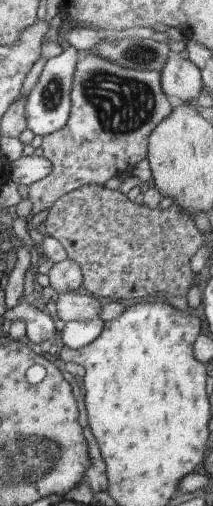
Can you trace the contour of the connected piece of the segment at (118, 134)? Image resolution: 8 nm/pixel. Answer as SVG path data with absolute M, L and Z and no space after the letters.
M81 53L74 72L72 84L72 111L70 120L65 128L53 135L43 138L41 147L43 155L54 164L54 171L32 184L29 188L31 202L34 204L34 211L25 222L31 220L33 214L51 207L66 194L83 188L87 185L105 186L107 180L113 176L130 173L135 170L139 162L148 158L150 152L150 136L154 130L174 111L174 101L166 95L162 87L162 72L151 69L134 69L124 67L117 61L108 59L97 53Z

